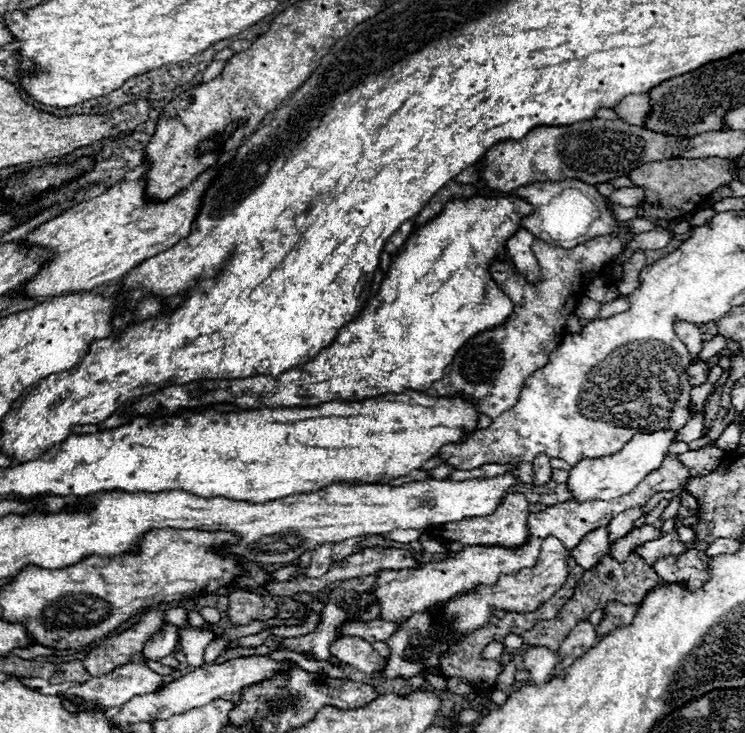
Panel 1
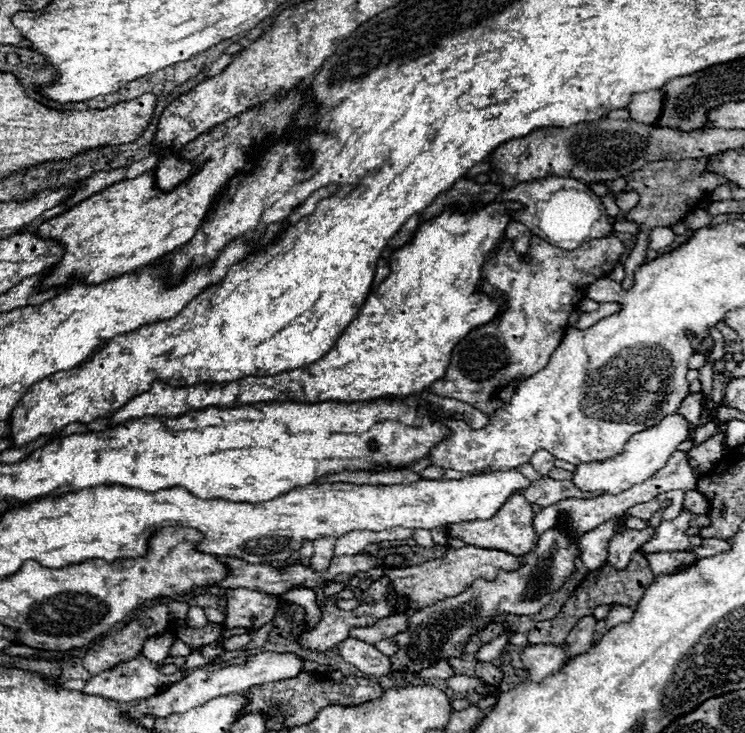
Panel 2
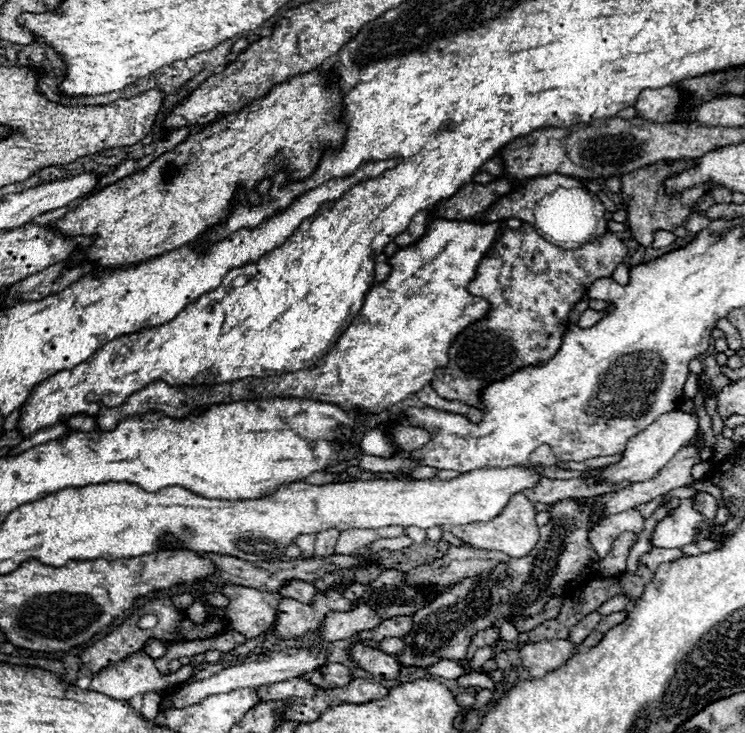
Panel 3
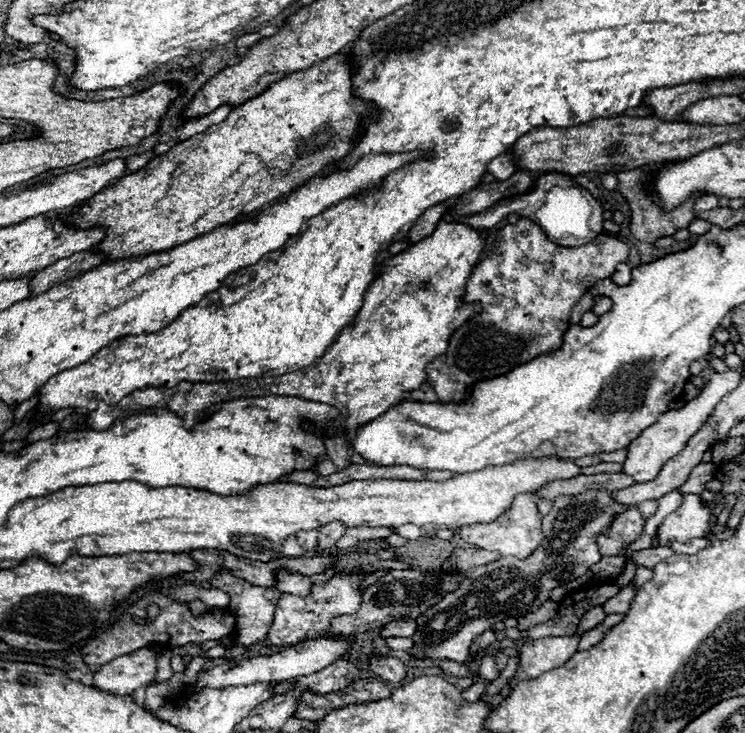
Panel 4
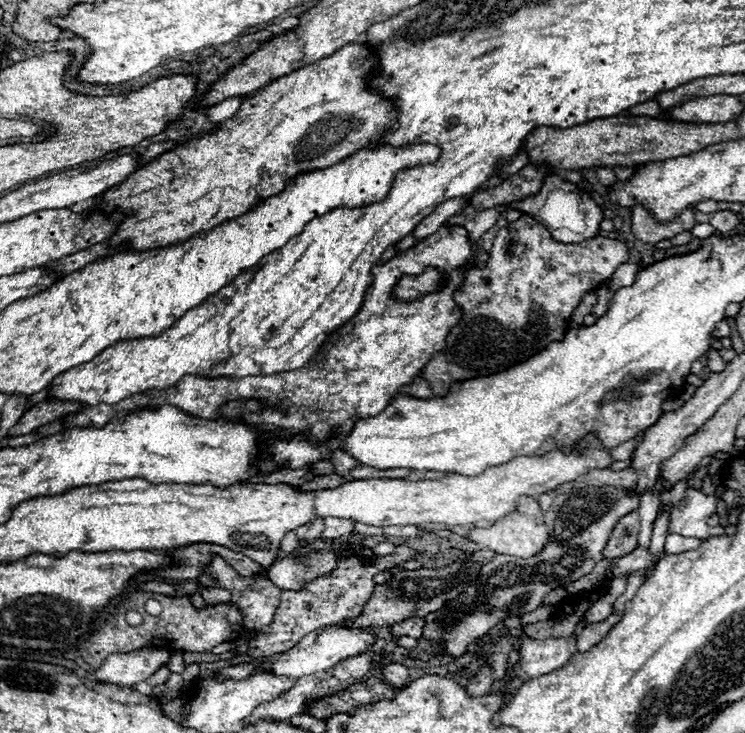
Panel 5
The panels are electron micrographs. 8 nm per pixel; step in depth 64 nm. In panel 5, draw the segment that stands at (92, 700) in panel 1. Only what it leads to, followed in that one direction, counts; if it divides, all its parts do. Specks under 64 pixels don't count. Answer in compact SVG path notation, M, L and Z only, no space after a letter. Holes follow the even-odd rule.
M142 648L132 654L110 654L102 666L94 672L96 680L112 682L118 686L136 686L142 680L148 680L160 667L168 665L171 653L164 648Z

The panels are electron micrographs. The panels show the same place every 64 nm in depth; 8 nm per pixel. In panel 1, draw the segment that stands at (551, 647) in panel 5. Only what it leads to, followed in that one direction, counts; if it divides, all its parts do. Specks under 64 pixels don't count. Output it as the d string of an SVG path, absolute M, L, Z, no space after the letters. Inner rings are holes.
M536 646L524 652L524 666L530 672L530 678L534 684L542 684L548 678L552 678L558 662L560 662L558 654L544 646Z

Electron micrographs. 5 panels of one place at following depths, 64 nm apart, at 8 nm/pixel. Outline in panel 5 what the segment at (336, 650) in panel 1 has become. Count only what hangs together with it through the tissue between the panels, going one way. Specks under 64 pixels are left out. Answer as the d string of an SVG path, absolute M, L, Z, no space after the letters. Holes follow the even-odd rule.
M388 664L382 668L382 674L392 688L404 688L410 682L408 668L404 664Z

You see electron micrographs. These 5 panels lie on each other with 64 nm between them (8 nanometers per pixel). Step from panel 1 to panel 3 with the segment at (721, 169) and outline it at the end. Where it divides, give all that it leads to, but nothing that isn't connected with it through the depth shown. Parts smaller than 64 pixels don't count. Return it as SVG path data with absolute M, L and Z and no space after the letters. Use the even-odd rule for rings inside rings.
M680 162L680 164L652 164L652 166L644 166L644 170L634 170L632 174L624 174L624 176L620 176L620 182L622 182L622 190L620 190L620 194L622 194L622 198L628 202L628 226L632 228L630 232L632 232L632 236L636 238L636 242L640 244L638 252L630 258L630 266L636 266L636 264L642 262L644 248L648 248L648 246L654 242L654 232L656 232L656 230L674 232L678 226L684 226L686 218L692 214L692 208L694 208L696 200L698 200L700 196L704 196L708 188L712 188L712 186L704 184L704 186L694 186L692 190L686 190L680 198L670 198L670 196L666 196L666 192L664 192L664 180L666 180L668 176L680 172L680 170L686 168L686 166L688 166L688 162Z

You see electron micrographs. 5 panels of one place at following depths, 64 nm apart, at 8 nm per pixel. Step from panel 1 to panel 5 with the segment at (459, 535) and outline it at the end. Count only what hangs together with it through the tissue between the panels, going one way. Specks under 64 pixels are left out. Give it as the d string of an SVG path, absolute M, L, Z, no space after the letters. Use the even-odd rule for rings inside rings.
M520 498L520 506L516 508L516 512L496 520L490 528L474 528L470 532L470 540L478 542L478 544L482 544L488 550L494 550L498 554L530 558L530 556L536 556L546 546L546 542L548 542L548 528L544 524L542 508L540 508L538 500L534 500L534 498Z

